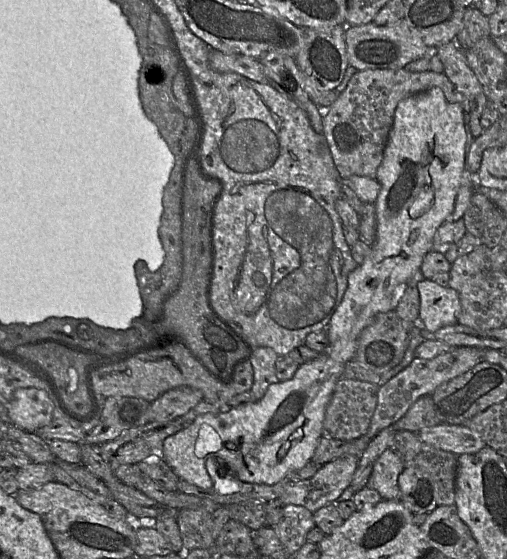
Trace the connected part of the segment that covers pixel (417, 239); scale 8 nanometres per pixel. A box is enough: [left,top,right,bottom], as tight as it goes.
[163,87,469,489]

